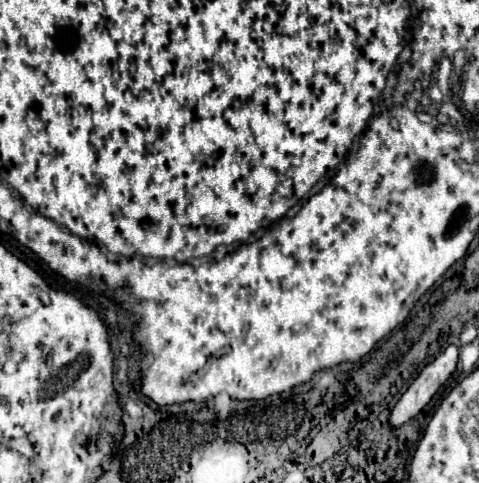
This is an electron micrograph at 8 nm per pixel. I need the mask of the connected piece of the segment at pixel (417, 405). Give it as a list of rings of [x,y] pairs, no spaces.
[[[450,344],[434,362],[424,366],[424,370],[400,396],[400,400],[390,412],[388,424],[392,428],[400,428],[404,422],[416,416],[438,392],[438,388],[450,378],[450,374],[456,370],[456,362],[458,362],[458,346]]]

